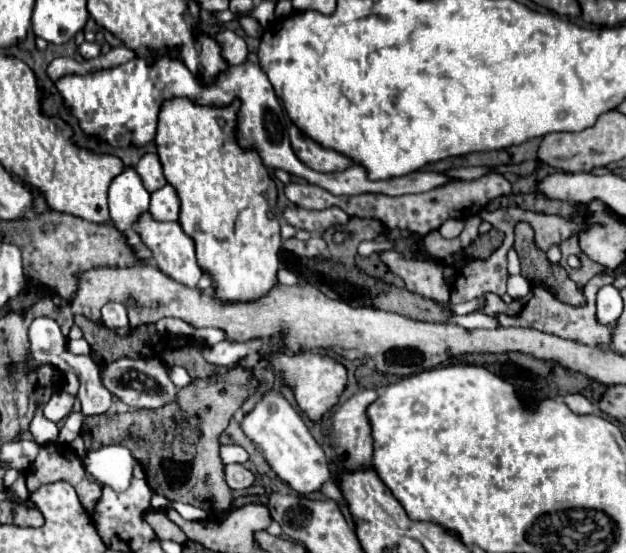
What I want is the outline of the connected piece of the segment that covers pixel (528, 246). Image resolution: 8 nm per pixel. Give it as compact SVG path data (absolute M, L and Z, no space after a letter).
M525 222L515 226L515 250L521 260L521 276L531 284L539 284L551 292L569 284L567 272L559 264L551 264L545 252L535 248L533 228Z

